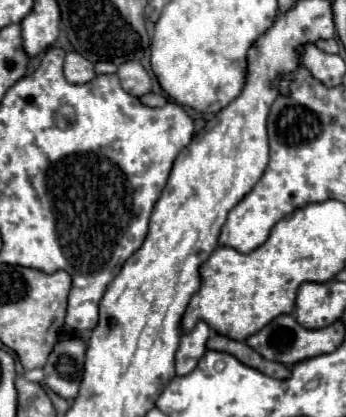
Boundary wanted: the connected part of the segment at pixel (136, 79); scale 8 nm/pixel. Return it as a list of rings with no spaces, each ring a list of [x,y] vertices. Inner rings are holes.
[[[123,62],[117,70],[117,76],[121,80],[123,90],[127,90],[131,96],[139,98],[151,92],[151,78],[139,62]]]

